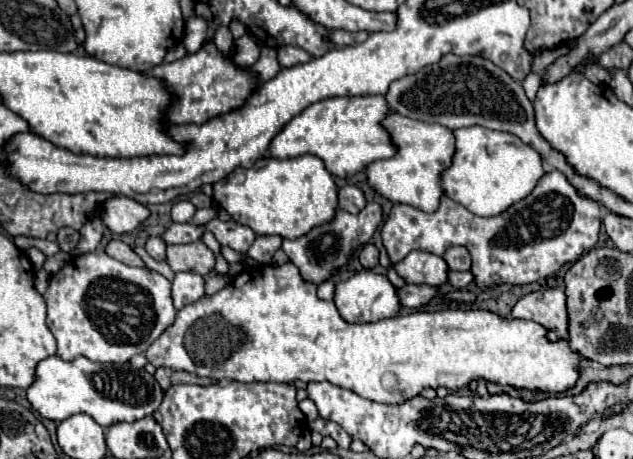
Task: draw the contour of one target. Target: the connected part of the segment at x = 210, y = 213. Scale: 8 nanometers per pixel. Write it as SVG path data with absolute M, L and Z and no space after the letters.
M201 208L201 210L197 210L197 212L193 214L193 222L201 226L201 224L205 224L205 222L217 218L217 216L219 216L219 214L217 214L215 208Z

